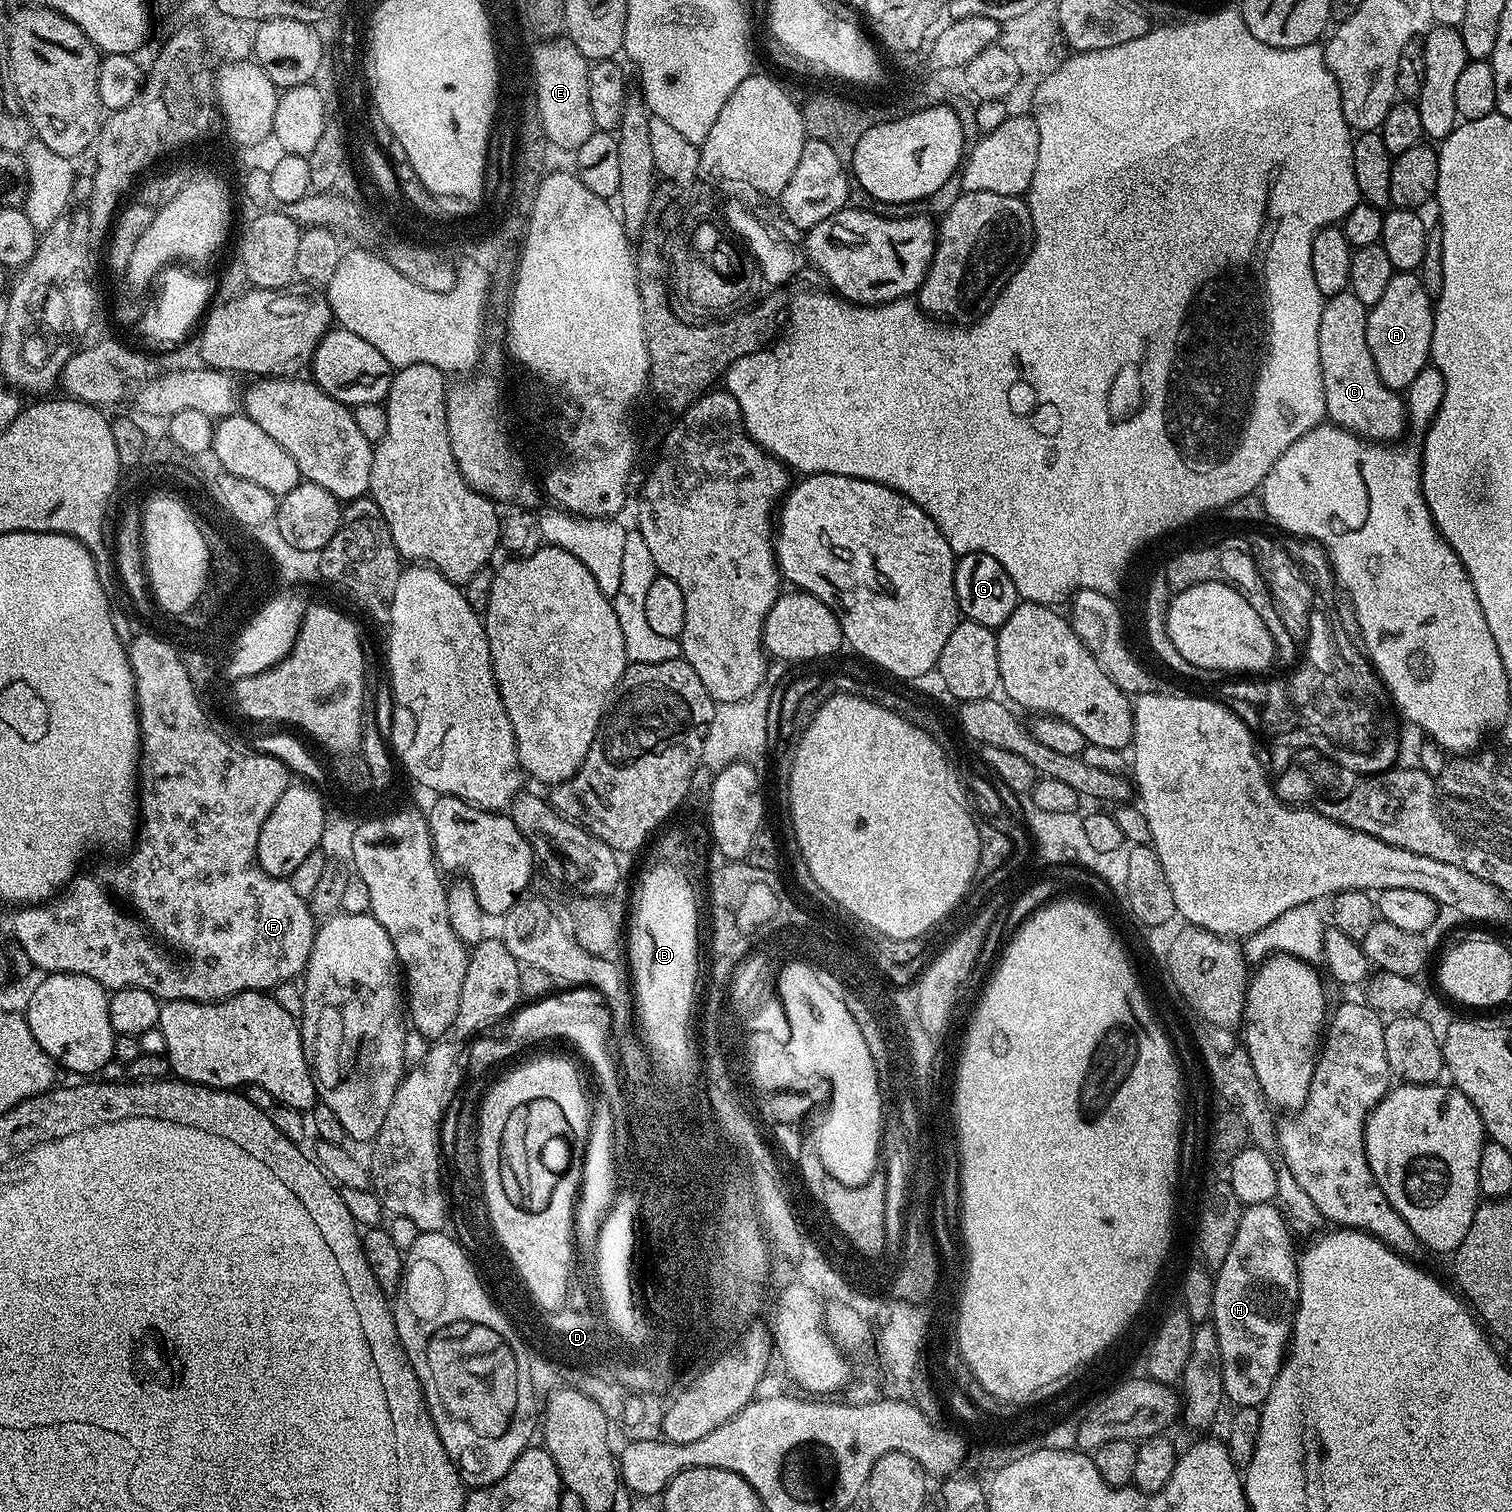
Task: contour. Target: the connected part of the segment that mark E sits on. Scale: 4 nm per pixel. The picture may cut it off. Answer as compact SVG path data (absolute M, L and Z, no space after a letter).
M567 38L541 39L541 44L534 65L534 97L544 127L544 137L553 149L578 149L596 128L588 97L590 61Z

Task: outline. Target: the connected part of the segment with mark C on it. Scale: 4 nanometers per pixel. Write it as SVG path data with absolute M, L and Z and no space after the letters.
M1349 290L1327 297L1322 310L1322 322L1318 325L1318 354L1322 366L1322 386L1324 387L1324 411L1327 419L1337 428L1345 428L1365 440L1377 442L1396 442L1409 427L1406 400L1399 391L1387 388L1378 378L1378 366L1374 366L1374 358L1370 354L1370 346L1366 342L1366 322L1368 308Z

